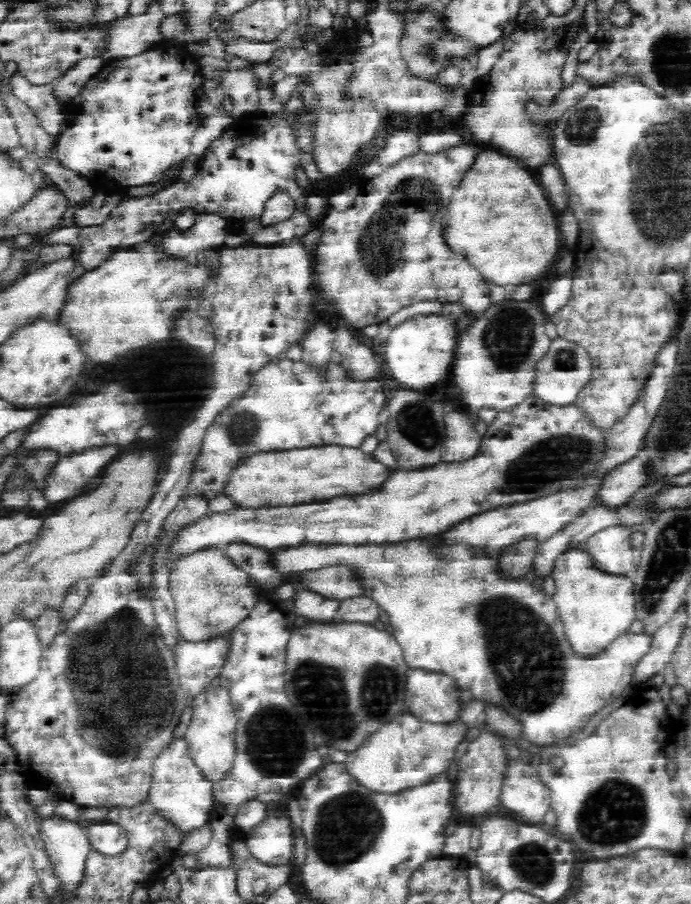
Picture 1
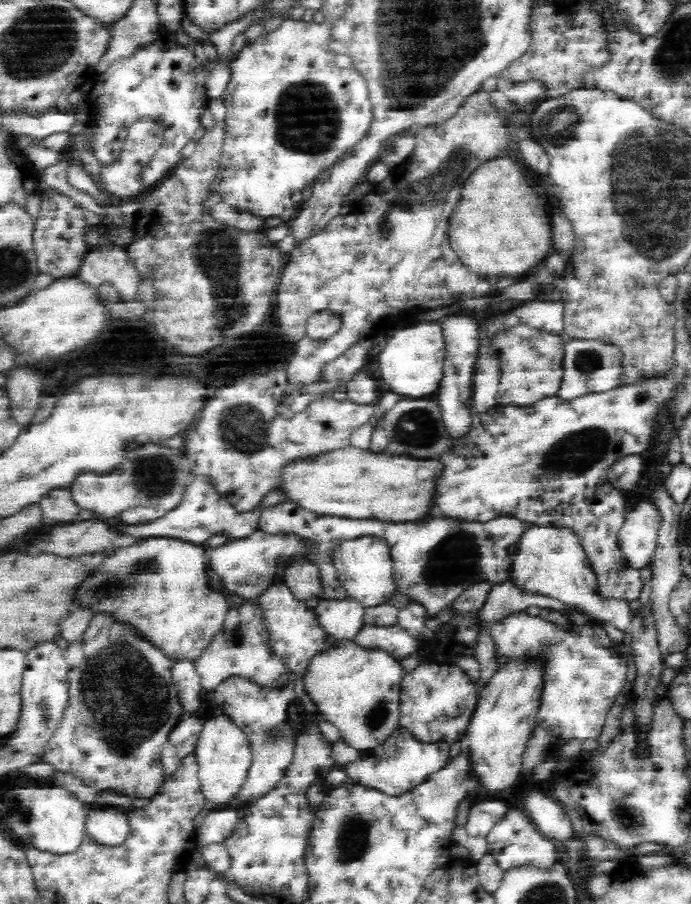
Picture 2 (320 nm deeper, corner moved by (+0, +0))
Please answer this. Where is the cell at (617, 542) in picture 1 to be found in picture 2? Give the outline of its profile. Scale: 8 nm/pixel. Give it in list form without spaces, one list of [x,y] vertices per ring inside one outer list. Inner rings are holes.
[[[649,501],[640,502],[625,516],[624,524],[618,532],[618,544],[628,567],[638,571],[651,567],[653,552],[656,550],[660,515]]]

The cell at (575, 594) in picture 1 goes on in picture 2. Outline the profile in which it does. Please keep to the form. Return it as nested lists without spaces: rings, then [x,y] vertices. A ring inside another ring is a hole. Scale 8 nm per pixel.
[[[533,526],[520,540],[520,547],[514,558],[513,582],[526,591],[549,596],[577,610],[588,623],[612,624],[620,631],[630,626],[630,601],[624,597],[606,597],[599,591],[598,578],[588,560],[578,536],[570,529],[552,526]]]

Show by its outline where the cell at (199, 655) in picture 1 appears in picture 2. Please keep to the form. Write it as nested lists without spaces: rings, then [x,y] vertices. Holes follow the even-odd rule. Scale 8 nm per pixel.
[[[243,603],[239,607],[231,608],[223,629],[193,661],[201,680],[201,688],[208,692],[232,676],[249,678],[269,691],[283,687],[289,679],[289,672],[284,663],[268,651],[268,636],[263,627],[260,609],[255,604]]]

